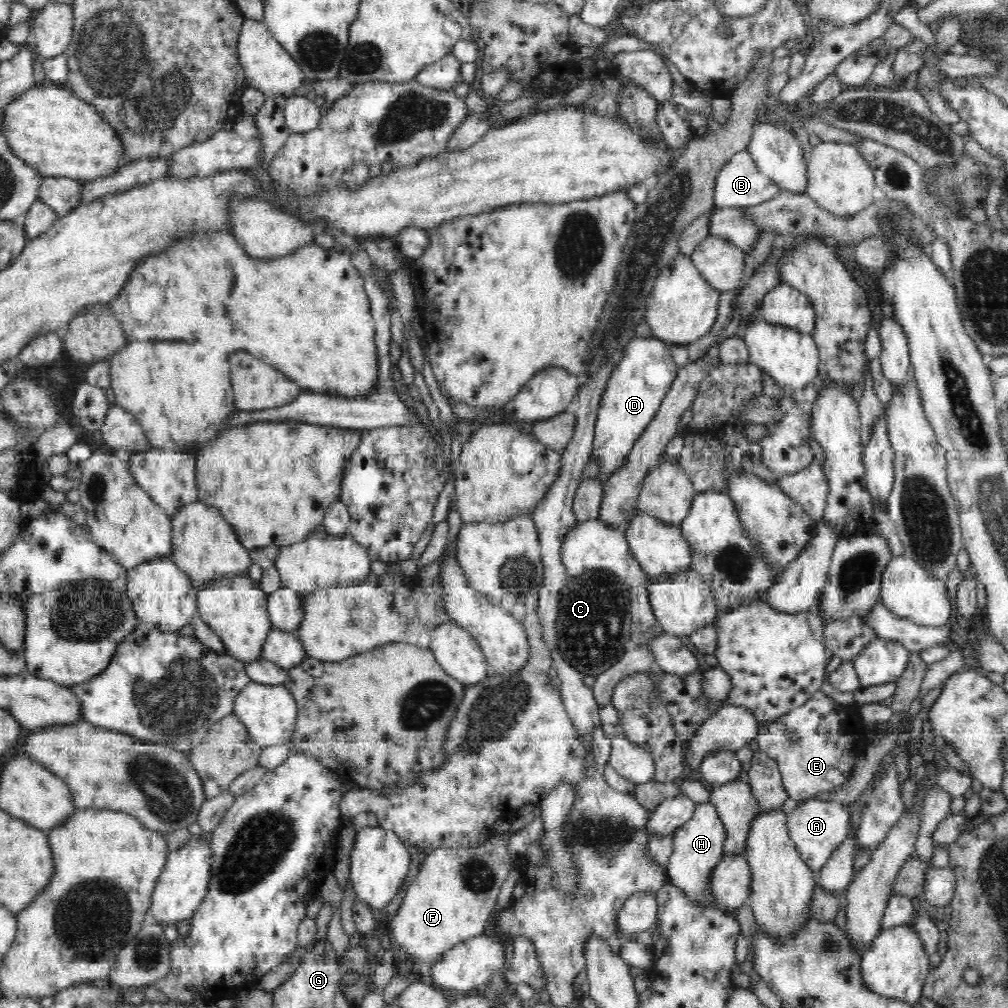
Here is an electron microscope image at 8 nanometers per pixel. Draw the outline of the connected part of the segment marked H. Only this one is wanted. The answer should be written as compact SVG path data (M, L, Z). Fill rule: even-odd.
M710 802L696 803L693 817L680 826L673 835L673 852L666 868L669 883L680 889L692 905L700 906L702 909L721 910L719 900L712 891L712 874L725 856L727 828L723 819L719 818L716 807Z

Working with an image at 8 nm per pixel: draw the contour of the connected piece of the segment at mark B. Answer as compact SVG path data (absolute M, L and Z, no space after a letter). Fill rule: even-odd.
M747 150L738 151L722 166L715 182L713 203L720 208L728 206L753 207L772 200L780 186L762 174Z

